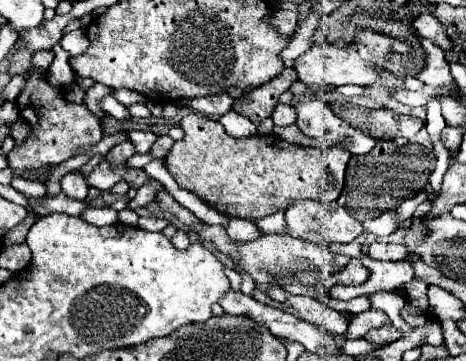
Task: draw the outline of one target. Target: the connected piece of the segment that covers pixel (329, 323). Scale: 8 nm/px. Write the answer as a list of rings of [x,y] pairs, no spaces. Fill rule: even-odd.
[[[278,285],[276,287],[268,287],[268,295],[272,299],[278,299],[280,303],[292,307],[296,311],[296,315],[302,321],[306,321],[306,323],[312,323],[312,325],[318,325],[322,329],[328,329],[334,335],[344,335],[346,333],[346,319],[344,319],[344,315],[340,315],[338,311],[334,311],[328,305],[320,303],[318,299],[288,295]]]

